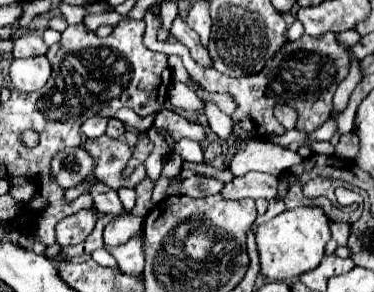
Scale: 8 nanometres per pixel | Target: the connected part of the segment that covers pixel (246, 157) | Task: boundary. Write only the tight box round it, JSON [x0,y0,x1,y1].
[229,139,303,175]

